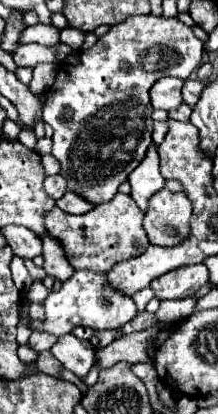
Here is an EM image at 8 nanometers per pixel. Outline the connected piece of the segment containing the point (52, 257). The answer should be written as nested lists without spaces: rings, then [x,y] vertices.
[[[46,235],[42,238],[42,256],[44,258],[44,269],[48,275],[58,277],[60,281],[66,281],[72,277],[74,269],[68,263],[68,257],[64,253],[62,243],[59,243],[53,237]]]

